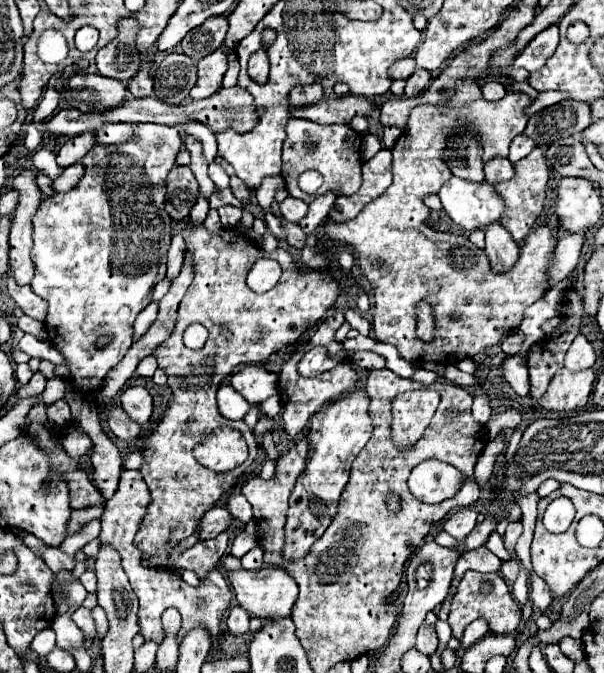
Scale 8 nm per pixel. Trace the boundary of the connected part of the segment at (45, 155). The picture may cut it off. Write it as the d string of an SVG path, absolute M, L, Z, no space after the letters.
M38 149L34 155L32 155L32 165L34 169L38 171L44 171L50 179L56 179L64 169L56 165L56 155L48 149Z

